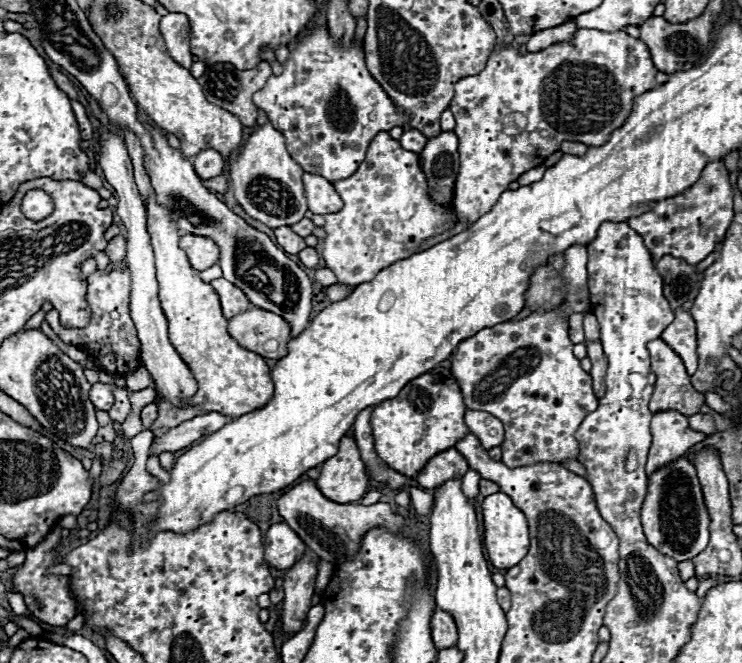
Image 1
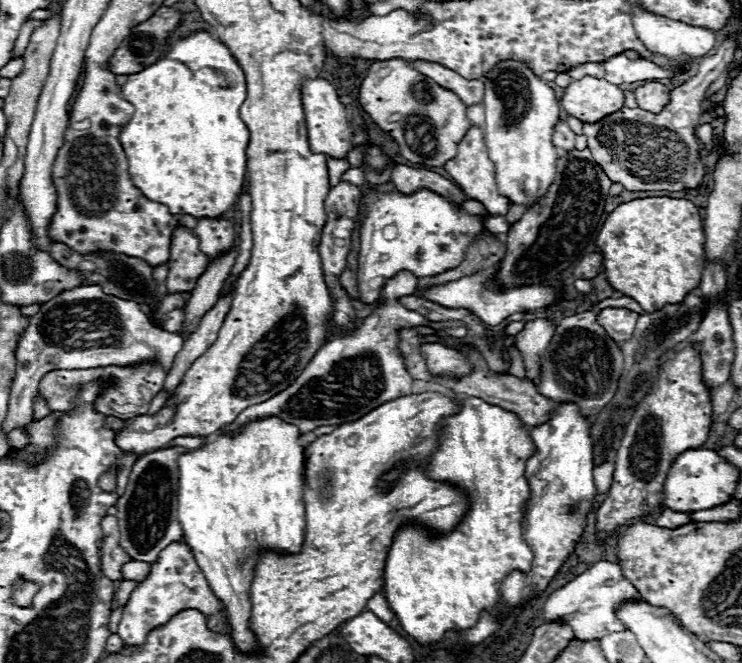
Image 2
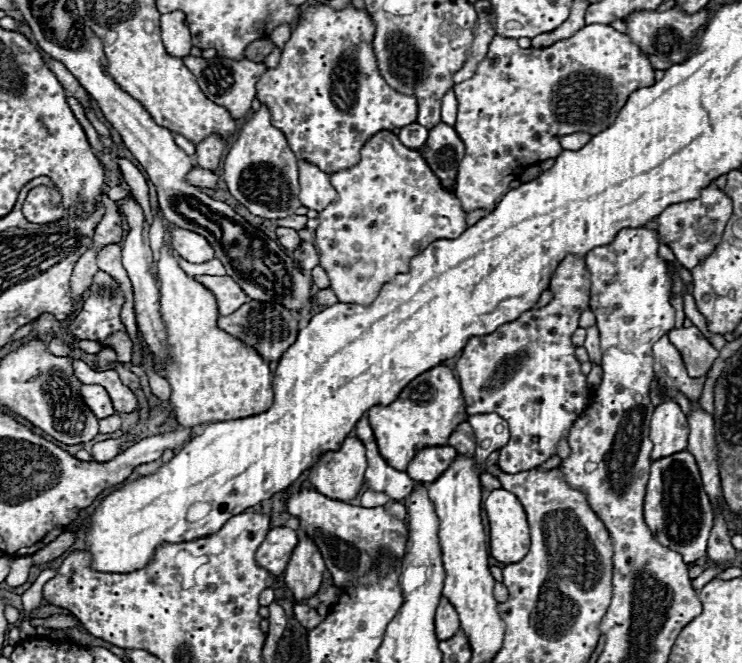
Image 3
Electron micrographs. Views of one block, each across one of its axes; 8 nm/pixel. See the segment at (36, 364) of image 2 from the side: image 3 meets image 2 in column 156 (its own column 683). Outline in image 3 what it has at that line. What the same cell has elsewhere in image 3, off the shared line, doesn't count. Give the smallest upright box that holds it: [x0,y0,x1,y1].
[670,326,718,378]

